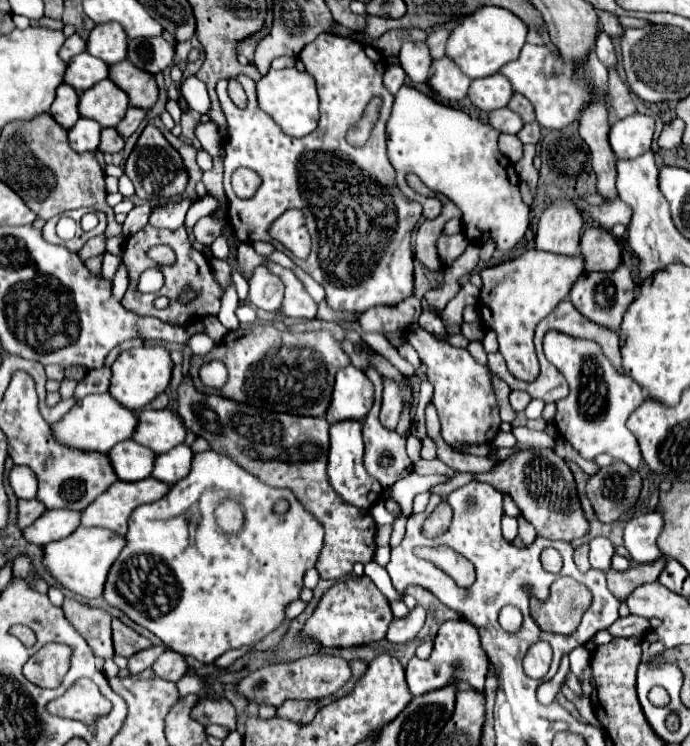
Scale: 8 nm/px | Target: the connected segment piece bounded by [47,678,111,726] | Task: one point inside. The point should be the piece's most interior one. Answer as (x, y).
(83, 701)

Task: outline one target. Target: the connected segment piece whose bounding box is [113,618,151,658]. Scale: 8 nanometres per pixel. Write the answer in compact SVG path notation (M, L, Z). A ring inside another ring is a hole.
M113 618L113 646L115 646L117 656L129 658L141 652L143 648L149 648L151 642L143 638L141 634L137 634L135 630L131 630L129 626L125 626L121 620Z

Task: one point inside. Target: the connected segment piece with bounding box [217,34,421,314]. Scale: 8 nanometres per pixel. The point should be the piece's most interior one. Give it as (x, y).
(362, 257)

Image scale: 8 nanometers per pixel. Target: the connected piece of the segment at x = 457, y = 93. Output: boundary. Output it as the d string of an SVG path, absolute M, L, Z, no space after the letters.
M435 60L431 64L431 72L429 72L429 88L433 92L435 98L439 98L441 102L457 102L461 98L467 96L467 88L471 84L471 80L467 76L463 76L463 72L459 70L459 66L451 64L451 60Z

